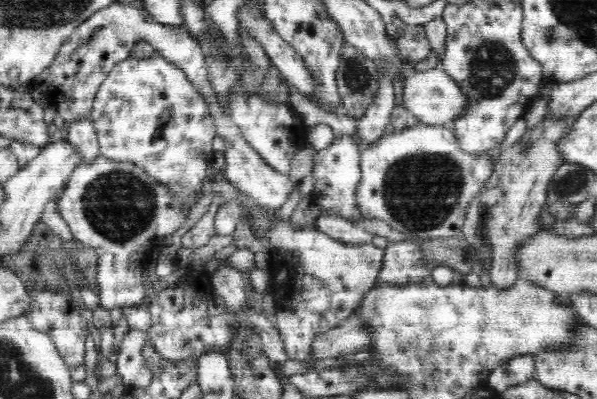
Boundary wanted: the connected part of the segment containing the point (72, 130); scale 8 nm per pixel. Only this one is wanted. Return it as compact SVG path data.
M79 117L67 127L66 140L83 155L83 164L95 161L101 156L96 131L89 117Z

